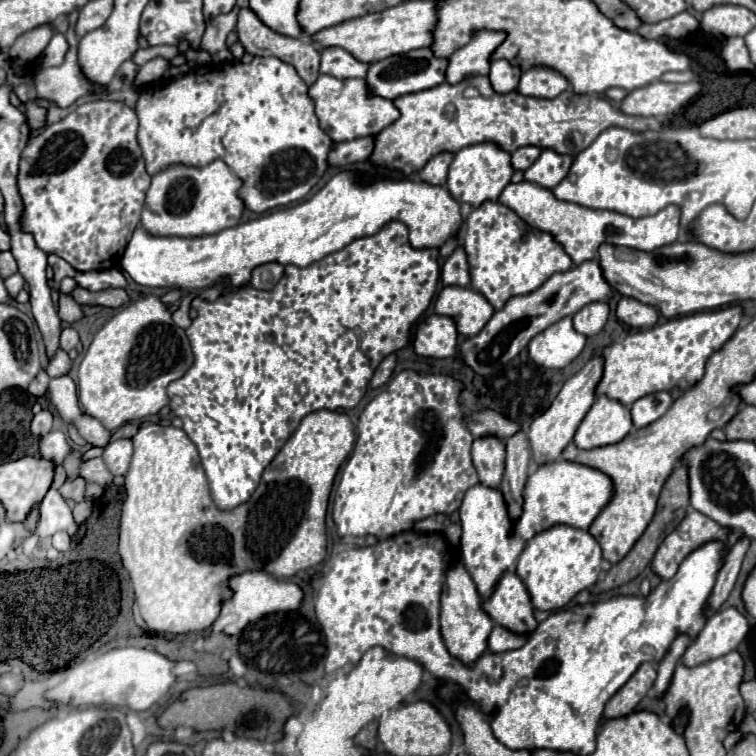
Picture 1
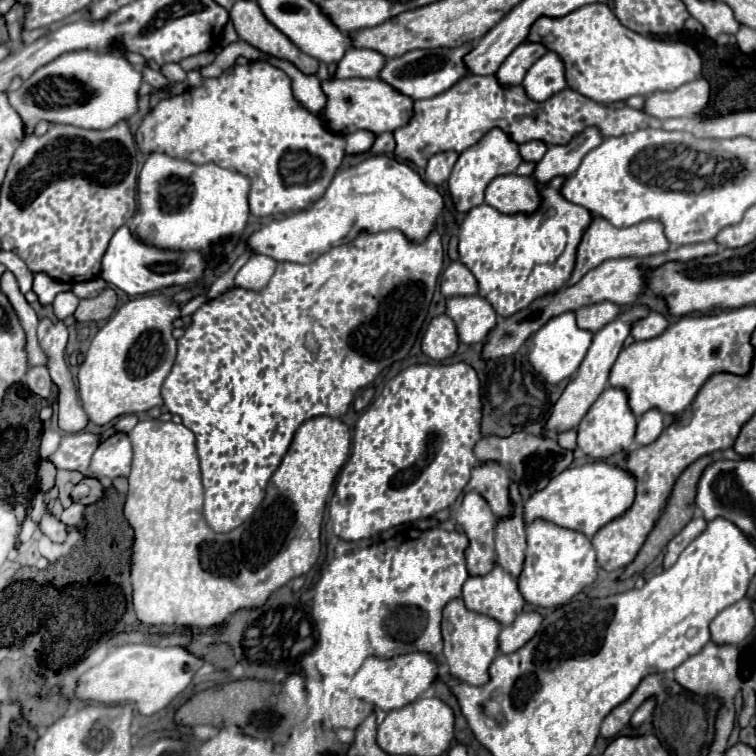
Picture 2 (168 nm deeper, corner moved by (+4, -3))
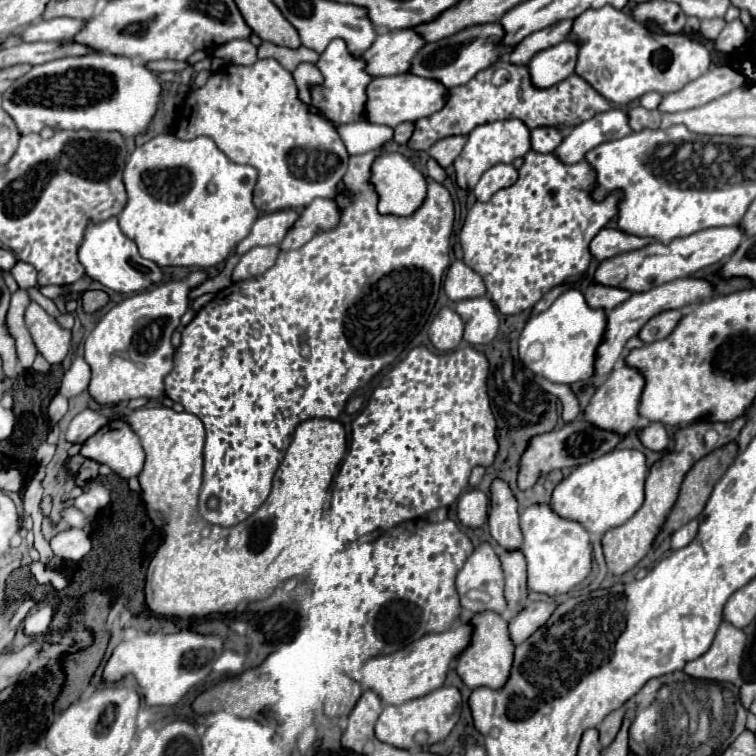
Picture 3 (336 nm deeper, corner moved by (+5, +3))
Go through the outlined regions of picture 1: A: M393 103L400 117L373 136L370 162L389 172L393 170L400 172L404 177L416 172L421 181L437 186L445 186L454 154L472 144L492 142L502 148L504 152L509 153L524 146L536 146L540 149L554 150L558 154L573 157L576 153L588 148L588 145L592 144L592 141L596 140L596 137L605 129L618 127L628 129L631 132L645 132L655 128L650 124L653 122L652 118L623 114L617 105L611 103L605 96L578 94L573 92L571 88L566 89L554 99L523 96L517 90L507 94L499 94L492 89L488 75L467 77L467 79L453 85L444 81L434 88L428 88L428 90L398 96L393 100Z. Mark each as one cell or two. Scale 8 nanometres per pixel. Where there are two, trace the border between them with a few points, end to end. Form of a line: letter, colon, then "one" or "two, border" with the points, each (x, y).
A: two, border (453, 155), (449, 151), (441, 151), (416, 172)

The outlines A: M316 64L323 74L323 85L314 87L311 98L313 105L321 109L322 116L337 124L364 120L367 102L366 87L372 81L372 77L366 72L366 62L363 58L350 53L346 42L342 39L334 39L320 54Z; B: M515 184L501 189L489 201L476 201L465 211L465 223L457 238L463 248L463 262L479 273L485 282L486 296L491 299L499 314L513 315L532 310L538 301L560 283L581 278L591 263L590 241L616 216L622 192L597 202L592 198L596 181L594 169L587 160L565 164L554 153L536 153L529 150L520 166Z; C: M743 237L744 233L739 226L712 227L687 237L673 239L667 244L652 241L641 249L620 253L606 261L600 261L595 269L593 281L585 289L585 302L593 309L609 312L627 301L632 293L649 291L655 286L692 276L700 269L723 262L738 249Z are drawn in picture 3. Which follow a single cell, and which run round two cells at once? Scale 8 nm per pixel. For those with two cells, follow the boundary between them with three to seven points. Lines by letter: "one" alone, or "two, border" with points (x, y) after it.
A: one
B: one
C: two, border (593, 281), (599, 284), (624, 288), (631, 294)

